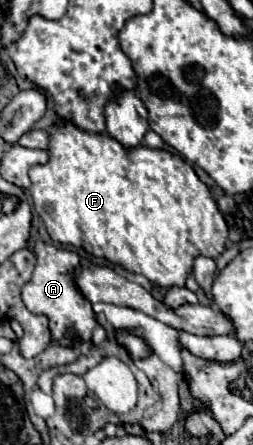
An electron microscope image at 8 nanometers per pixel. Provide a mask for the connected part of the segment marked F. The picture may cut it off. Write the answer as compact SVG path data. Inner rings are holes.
M64 122L64 126L50 136L48 152L48 164L30 170L30 192L34 208L54 242L84 248L88 254L106 258L128 272L142 274L154 286L162 288L184 286L186 278L192 274L194 258L208 256L216 260L224 252L228 240L224 216L212 200L206 184L200 182L192 166L180 160L180 156L146 146L126 150L110 136L82 132L70 122Z

